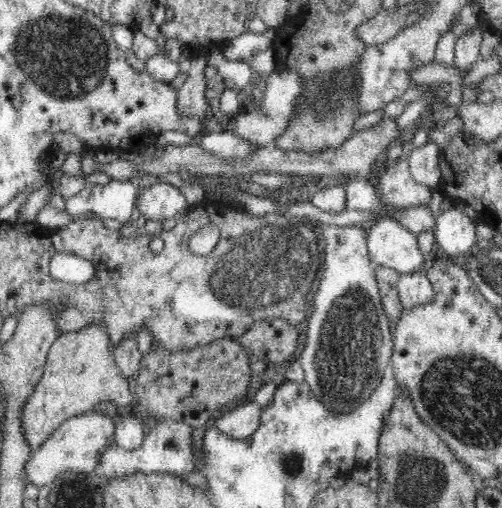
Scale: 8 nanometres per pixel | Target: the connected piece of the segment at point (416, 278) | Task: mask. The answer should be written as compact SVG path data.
M424 271L401 274L397 288L403 310L414 308L419 304L432 302L434 290Z

